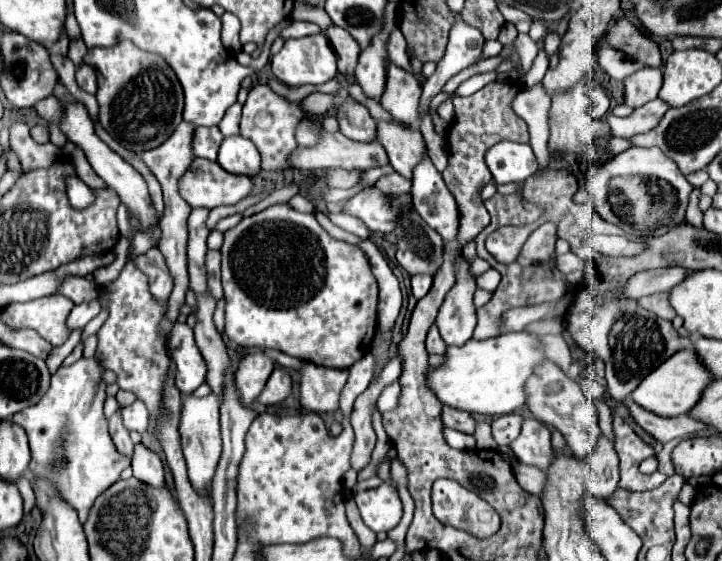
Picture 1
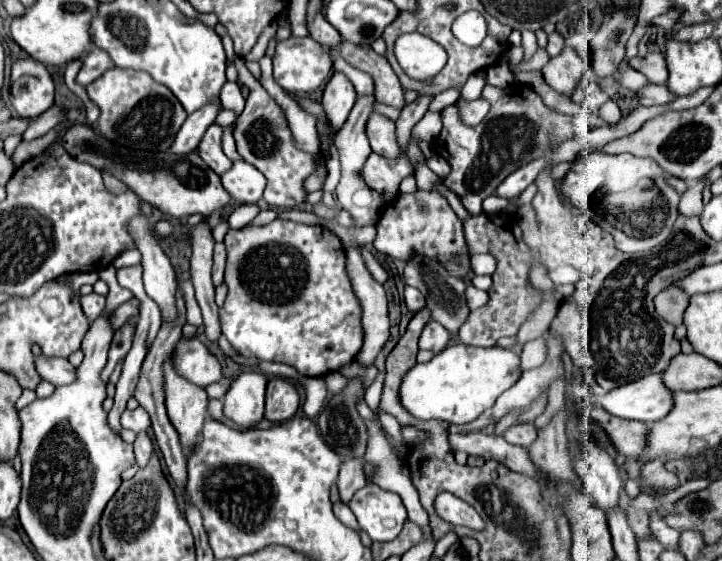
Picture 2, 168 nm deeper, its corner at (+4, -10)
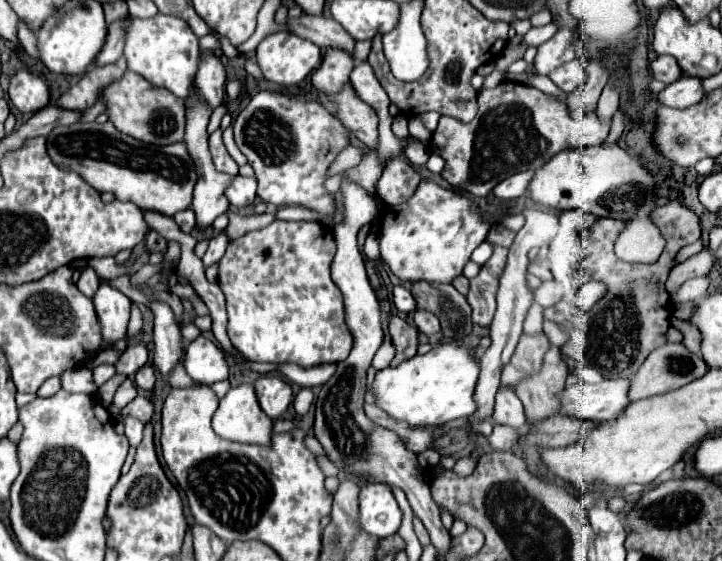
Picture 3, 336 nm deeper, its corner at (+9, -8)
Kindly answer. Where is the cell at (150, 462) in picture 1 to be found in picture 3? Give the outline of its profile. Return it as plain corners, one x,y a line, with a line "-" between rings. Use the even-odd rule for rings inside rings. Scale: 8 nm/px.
128,418
124,424
126,424
126,438
128,438
130,446
136,448
136,446
142,442
142,430
144,430
144,424
142,424
140,420
136,420
136,418

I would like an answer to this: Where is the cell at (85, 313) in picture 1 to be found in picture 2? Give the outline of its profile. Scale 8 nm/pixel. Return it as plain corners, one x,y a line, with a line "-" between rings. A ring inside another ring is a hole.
91,292
87,296
81,296
81,306
83,306
85,316
89,316
89,320
95,320
105,308
105,296
95,294
95,292

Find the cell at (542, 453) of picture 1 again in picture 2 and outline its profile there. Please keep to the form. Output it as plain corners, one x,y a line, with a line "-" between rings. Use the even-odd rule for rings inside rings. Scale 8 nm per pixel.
515,424
515,426
509,426
505,432
503,432
503,438
509,442
509,444
519,444
519,446
531,446
533,440
537,436
537,428
535,424

